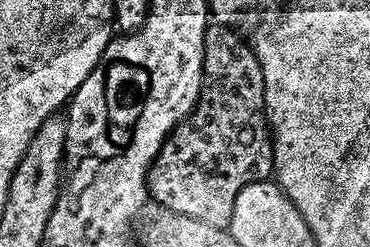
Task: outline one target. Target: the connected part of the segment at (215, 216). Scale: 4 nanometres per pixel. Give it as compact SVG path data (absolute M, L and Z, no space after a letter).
M207 26L202 53L202 76L204 85L198 103L191 114L178 123L178 127L160 148L156 160L150 163L146 185L149 197L153 201L155 198L159 207L196 217L200 221L222 224L229 219L236 196L240 196L248 184L265 182L273 175L275 141L268 121L264 72L249 41L244 42L226 26Z

